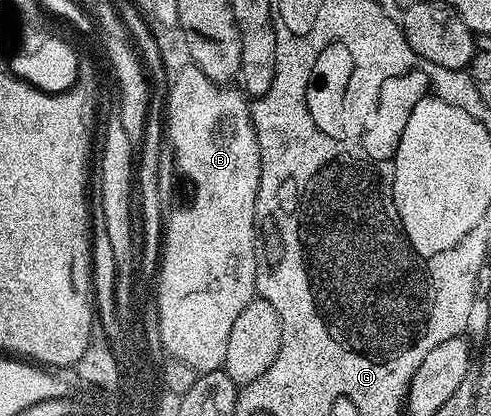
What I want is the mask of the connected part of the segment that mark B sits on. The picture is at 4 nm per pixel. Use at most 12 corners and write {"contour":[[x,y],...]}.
{"contour":[[186,65],[164,135],[160,347],[223,366],[256,298],[262,162],[241,90]]}

